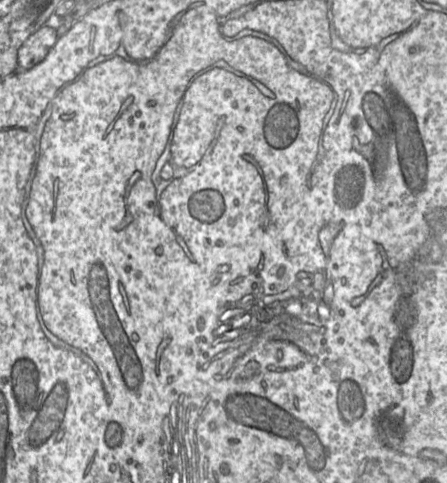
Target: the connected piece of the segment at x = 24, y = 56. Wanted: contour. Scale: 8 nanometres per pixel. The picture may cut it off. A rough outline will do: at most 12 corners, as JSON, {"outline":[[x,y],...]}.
{"outline":[[53,23],[31,34],[18,50],[18,71],[29,71],[58,40]]}

